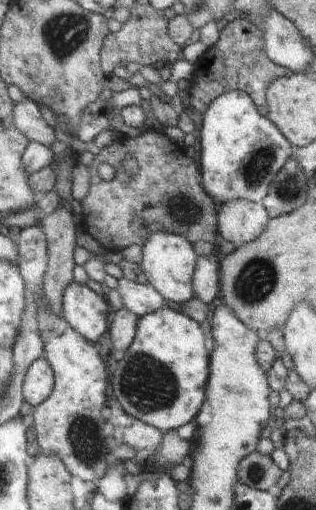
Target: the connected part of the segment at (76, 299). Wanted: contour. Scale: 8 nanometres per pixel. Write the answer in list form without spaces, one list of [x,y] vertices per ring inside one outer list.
[[[73,281],[63,292],[62,316],[84,338],[97,341],[107,329],[109,307],[87,284]]]

